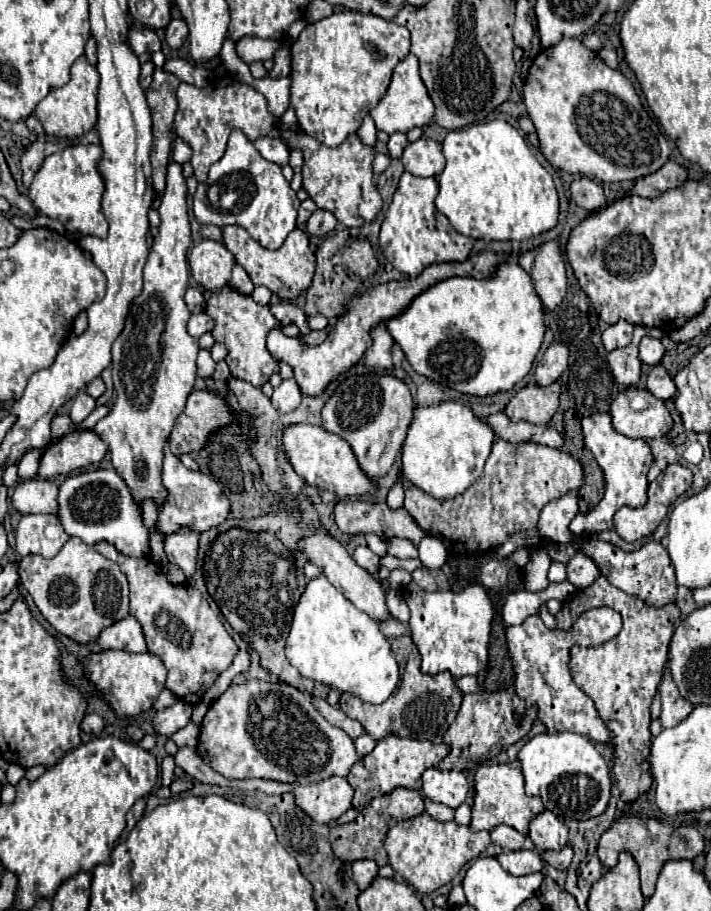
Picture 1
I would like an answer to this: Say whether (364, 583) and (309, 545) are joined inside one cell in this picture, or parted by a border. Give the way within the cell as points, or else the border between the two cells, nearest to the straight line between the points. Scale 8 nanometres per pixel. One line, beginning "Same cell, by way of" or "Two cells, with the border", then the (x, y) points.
Same cell, by way of (354, 579)

